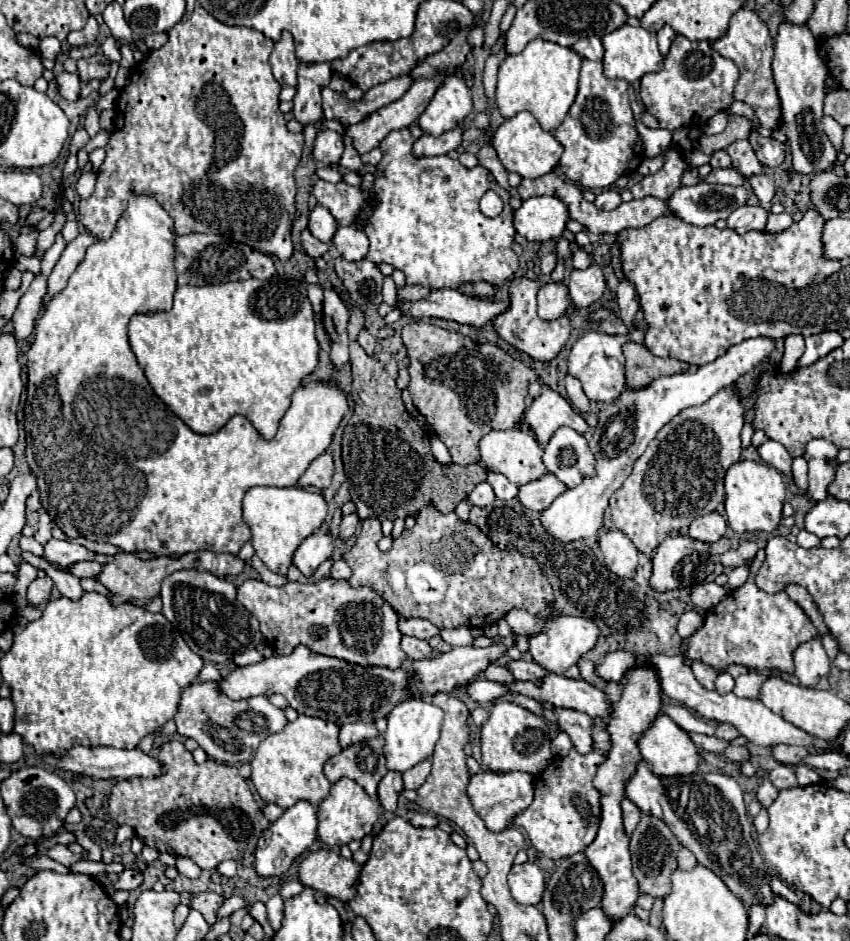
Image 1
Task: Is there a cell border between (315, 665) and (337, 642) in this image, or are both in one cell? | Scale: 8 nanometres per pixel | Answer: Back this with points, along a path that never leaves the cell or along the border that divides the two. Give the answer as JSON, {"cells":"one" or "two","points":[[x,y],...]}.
{"cells":"two","points":[[276,654],[291,654],[297,646],[304,644],[320,655],[334,656],[336,659],[360,664],[364,667],[386,668]]}

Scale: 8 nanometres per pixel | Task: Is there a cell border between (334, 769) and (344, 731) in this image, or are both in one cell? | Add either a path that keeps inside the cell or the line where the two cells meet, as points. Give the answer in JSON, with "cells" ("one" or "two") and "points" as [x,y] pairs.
{"cells":"two","points":[[342,749],[348,748],[349,746],[351,746],[351,744],[363,742],[363,740],[368,740],[371,738],[376,738],[380,735]]}

